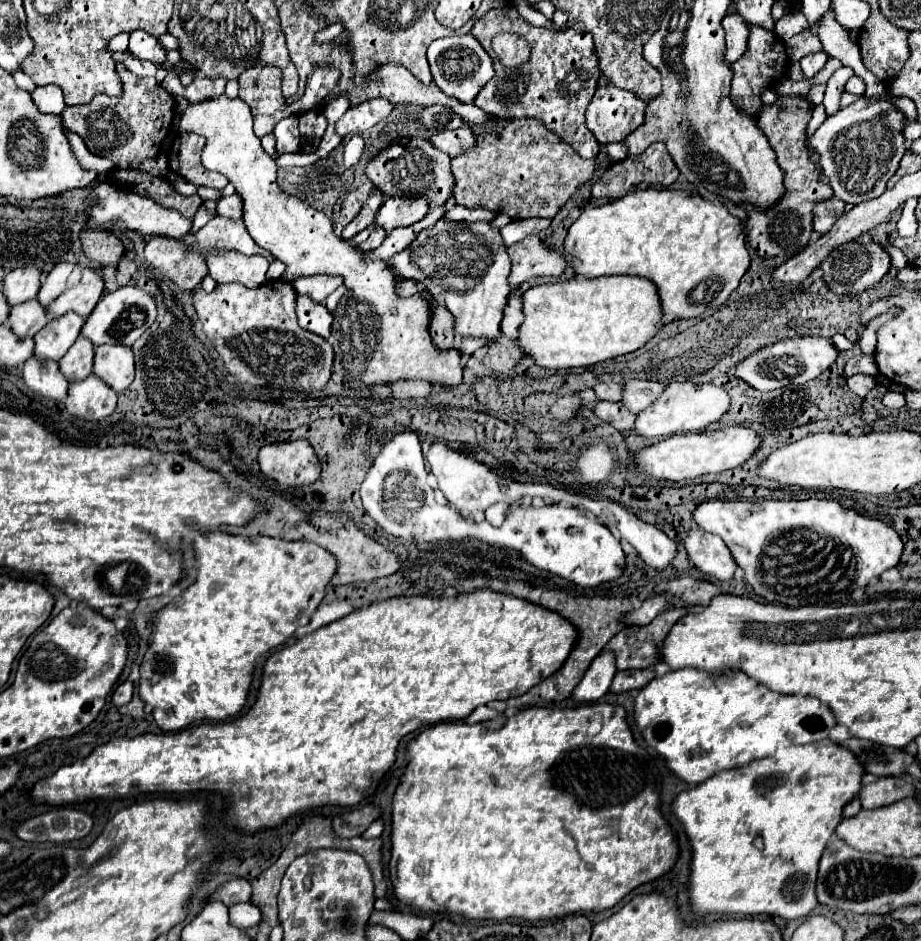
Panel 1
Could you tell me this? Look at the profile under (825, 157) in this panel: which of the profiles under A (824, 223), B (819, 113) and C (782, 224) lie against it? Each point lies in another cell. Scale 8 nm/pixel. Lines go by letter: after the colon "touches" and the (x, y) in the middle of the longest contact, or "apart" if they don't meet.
A: touches (840, 199)
B: touches (818, 126)
C: touches (826, 180)

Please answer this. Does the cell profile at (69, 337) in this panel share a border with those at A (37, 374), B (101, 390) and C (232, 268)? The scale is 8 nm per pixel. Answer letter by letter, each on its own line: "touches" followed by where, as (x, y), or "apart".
A: touches (44, 360)
B: apart
C: apart

